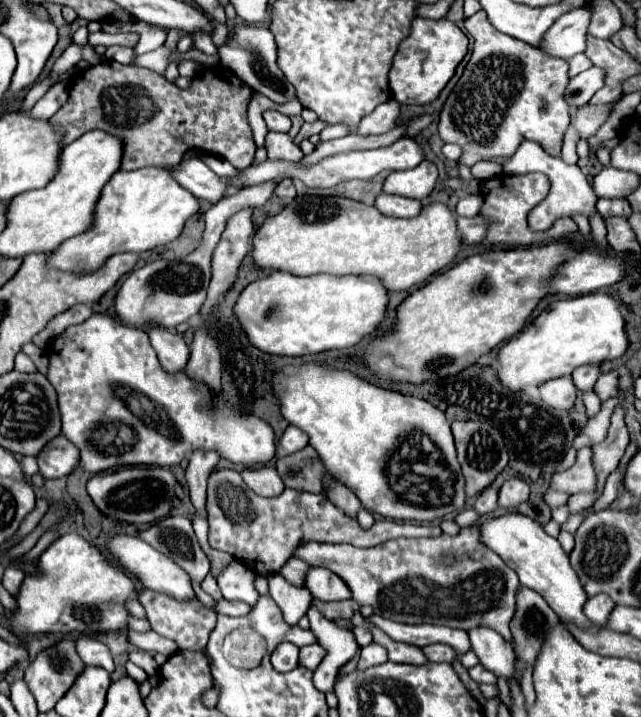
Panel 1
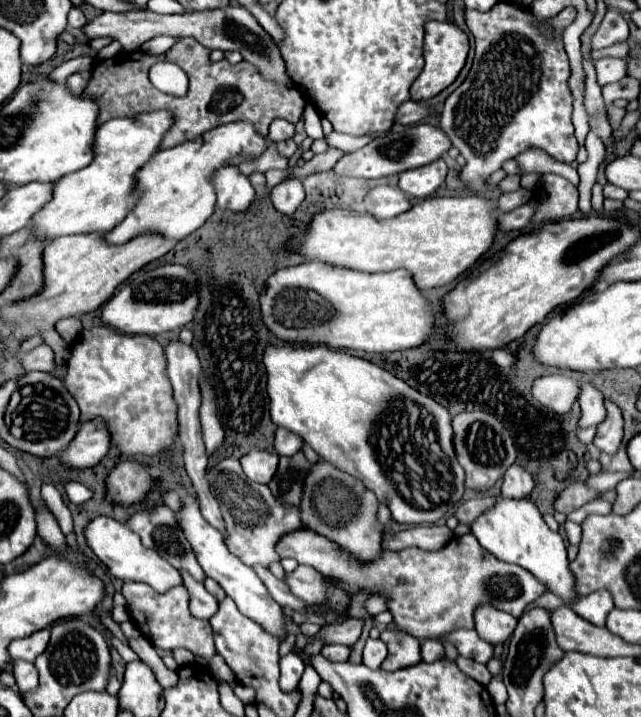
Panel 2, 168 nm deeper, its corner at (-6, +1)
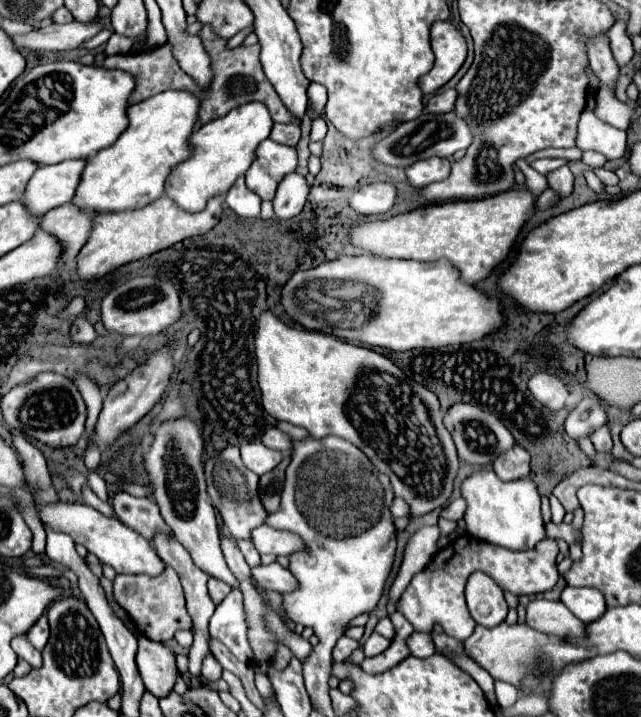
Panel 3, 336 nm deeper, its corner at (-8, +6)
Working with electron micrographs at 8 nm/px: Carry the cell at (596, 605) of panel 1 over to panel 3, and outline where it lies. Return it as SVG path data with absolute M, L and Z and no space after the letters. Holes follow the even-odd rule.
M566 586L562 590L560 602L584 624L590 624L592 620L598 620L606 612L604 596L596 588L572 588Z

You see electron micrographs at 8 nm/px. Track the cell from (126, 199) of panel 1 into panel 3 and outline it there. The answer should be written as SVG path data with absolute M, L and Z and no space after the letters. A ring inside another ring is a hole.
M246 102L236 110L230 110L224 118L216 118L208 124L202 124L192 134L194 154L184 164L178 164L168 178L166 196L176 200L176 204L188 212L200 212L206 206L206 200L216 194L226 194L238 176L244 176L254 160L254 150L262 140L270 136L274 122L266 104Z

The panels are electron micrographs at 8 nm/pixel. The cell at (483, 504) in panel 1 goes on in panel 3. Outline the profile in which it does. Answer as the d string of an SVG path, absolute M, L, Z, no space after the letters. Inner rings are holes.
M458 498L458 500L450 502L450 504L440 512L440 518L446 518L446 520L454 520L454 522L458 522L458 520L464 516L464 508L466 508L464 500Z

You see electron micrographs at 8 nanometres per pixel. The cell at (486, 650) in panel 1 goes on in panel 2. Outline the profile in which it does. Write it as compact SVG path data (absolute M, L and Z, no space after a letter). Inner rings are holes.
M490 605L478 607L474 619L478 635L494 647L504 645L516 629L516 619L510 613L502 613L500 609L494 609Z

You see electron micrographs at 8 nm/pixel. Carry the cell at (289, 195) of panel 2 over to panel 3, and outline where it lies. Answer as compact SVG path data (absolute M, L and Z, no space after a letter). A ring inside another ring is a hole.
M296 172L288 174L276 190L274 216L278 220L288 220L288 218L298 216L304 208L306 196L308 196L308 184L306 184L304 176L300 176Z

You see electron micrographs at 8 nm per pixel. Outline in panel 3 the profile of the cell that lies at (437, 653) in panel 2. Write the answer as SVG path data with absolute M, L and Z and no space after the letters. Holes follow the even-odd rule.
M412 632L412 636L408 636L406 644L410 648L410 654L416 658L428 658L436 652L432 636L424 634L424 632Z

